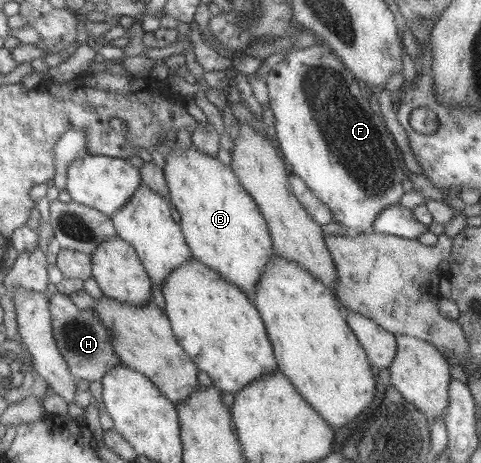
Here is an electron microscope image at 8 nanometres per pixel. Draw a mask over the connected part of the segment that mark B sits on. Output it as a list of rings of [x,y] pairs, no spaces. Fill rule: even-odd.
[[[173,138],[170,141],[169,154],[163,157],[163,176],[169,203],[174,205],[174,209],[180,214],[179,226],[191,256],[207,265],[213,272],[219,273],[226,281],[232,282],[250,297],[261,269],[274,253],[264,217],[254,200],[240,185],[230,165],[220,162],[215,156],[198,151],[194,146],[180,148],[176,146]]]

